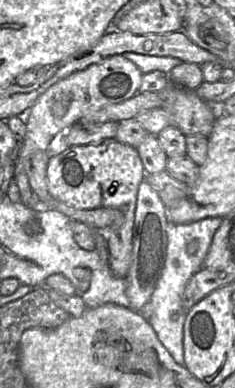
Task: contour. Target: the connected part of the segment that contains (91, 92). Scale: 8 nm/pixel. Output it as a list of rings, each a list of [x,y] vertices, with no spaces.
[[[114,55],[100,63],[75,72],[57,82],[43,93],[25,116],[27,132],[20,145],[18,158],[23,172],[29,171],[30,159],[39,151],[47,151],[52,140],[58,140],[68,128],[76,125],[83,117],[103,107],[119,104],[139,93],[143,73],[123,55]]]

